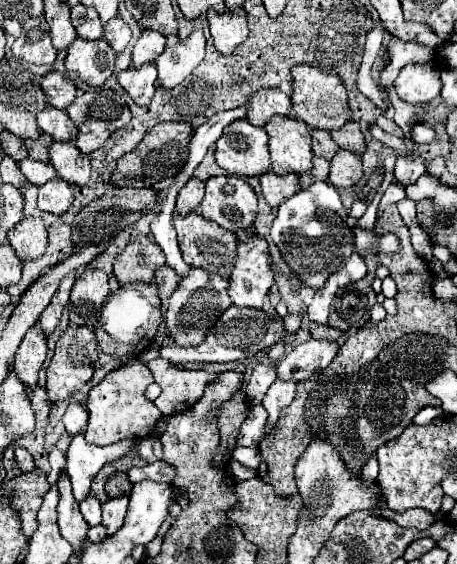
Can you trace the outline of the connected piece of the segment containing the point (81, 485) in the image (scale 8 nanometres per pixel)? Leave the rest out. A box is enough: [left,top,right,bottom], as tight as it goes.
[68,433,134,501]

